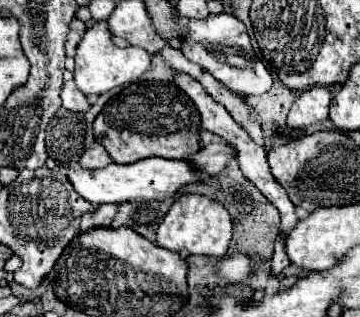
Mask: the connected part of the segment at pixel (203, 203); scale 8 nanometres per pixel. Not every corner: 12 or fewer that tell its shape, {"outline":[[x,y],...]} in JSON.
{"outline":[[182,194],[156,244],[222,258],[232,216],[208,196]]}

